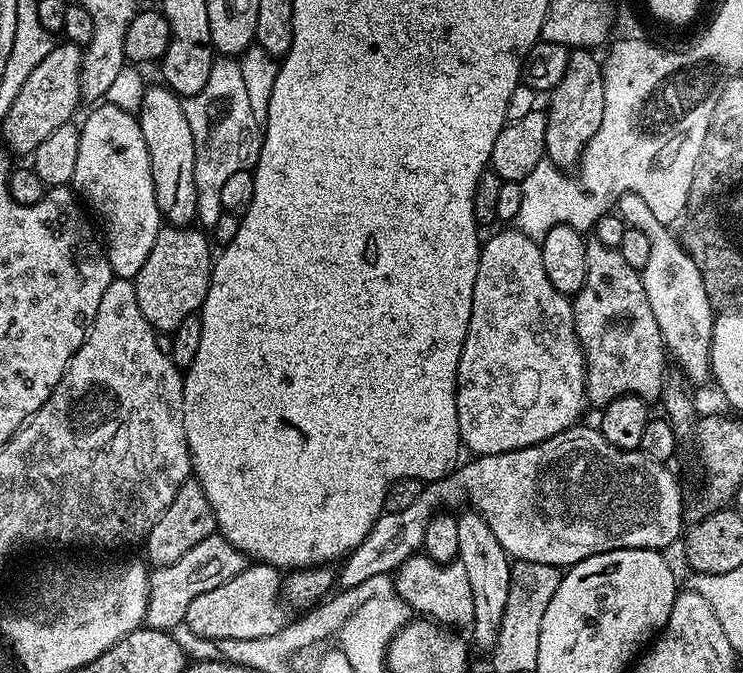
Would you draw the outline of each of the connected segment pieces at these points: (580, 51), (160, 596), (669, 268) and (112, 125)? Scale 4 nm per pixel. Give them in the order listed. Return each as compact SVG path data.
M574 48L568 53L566 74L558 86L554 86L547 97L548 108L546 115L546 146L544 151L547 159L551 160L561 170L572 170L579 165L580 155L584 148L598 132L602 124L604 109L604 70L599 59L595 60L593 53L586 48Z
M213 534L202 538L202 542L198 542L198 546L186 550L186 554L182 554L182 558L178 558L178 562L174 562L170 566L152 568L148 578L148 605L144 614L147 627L157 628L163 632L176 628L177 625L184 623L186 610L190 606L190 602L194 602L194 598L198 598L198 594L206 594L206 590L214 590L214 586L222 586L222 582L237 576L245 566L244 553L238 551L230 542L226 542L224 536Z
M627 192L619 197L616 212L628 227L642 231L650 239L650 255L646 266L641 269L643 289L649 299L659 332L663 335L665 349L680 366L679 371L693 385L711 379L714 305L710 303L706 288L702 285L701 271L693 258L685 251L683 243L672 236L671 227L655 217L642 196Z
M97 103L84 124L79 125L78 162L74 165L71 187L85 201L88 199L92 203L97 216L95 219L104 223L102 240L106 245L113 277L132 280L138 270L142 270L150 234L158 228L156 220L160 211L154 198L150 150L146 150L146 138L142 138L140 121L126 109L108 103Z

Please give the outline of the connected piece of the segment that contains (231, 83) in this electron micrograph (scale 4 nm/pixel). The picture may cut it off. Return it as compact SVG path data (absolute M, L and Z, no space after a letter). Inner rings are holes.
M213 59L210 76L206 78L206 86L202 86L198 94L187 97L183 105L186 122L190 122L190 134L194 134L194 186L198 194L196 220L201 229L210 230L224 212L222 210L223 184L232 175L238 174L238 170L255 169L260 157L262 132L258 127L258 121L254 118L254 110L250 110L250 97L246 94L246 81L242 78L239 59Z

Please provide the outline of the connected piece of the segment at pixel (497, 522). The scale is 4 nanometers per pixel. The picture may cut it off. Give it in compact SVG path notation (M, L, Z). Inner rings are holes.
M573 426L567 428L565 432L554 434L554 438L546 438L546 442L538 442L534 446L526 446L522 450L510 450L506 454L494 454L493 456L476 456L472 461L461 463L455 471L441 475L439 480L434 480L423 485L418 500L406 510L398 513L384 512L374 522L370 534L366 534L363 542L352 552L348 553L343 561L342 567L338 572L338 584L341 589L362 586L366 578L374 578L374 574L392 574L401 564L406 563L411 556L417 555L423 549L426 530L432 517L441 511L443 504L460 504L463 500L469 500L471 507L484 517L489 524L490 530L494 532L494 537L498 538L504 550L513 561L526 564L552 564L555 568L563 569L565 566L571 566L590 558L594 554L602 554L610 550L619 548L655 548L657 550L668 550L672 543L679 541L682 536L684 524L684 502L680 498L680 484L676 481L674 473L668 469L667 463L655 460L639 450L635 452L626 452L622 448L616 448L606 438L602 438L599 427L580 428Z

